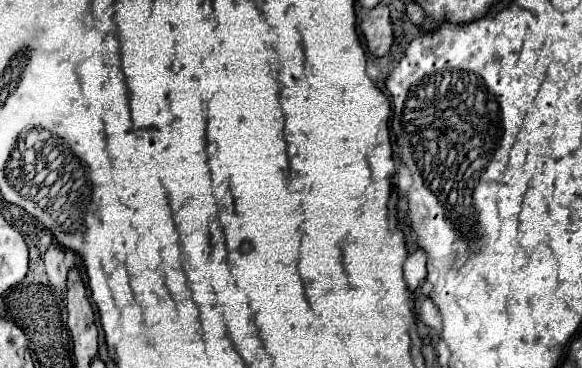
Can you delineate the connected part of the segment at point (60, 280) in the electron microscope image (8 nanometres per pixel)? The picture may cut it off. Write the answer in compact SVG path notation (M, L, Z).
M51 245L47 249L47 253L45 253L45 271L47 271L49 283L65 297L69 267L65 263L65 251L59 245Z

